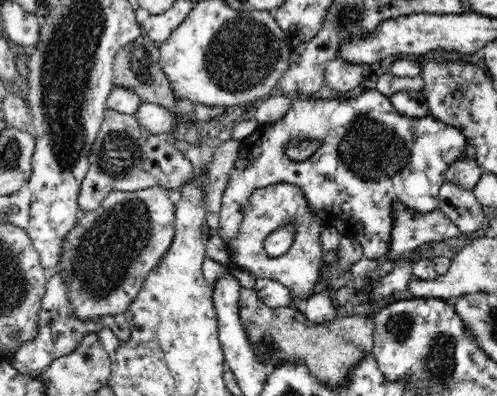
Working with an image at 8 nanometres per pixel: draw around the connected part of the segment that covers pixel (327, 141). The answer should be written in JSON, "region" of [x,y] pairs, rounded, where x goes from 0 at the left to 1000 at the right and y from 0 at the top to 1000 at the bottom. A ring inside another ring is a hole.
{"region":[[[757,225],[734,227],[722,245],[702,253],[590,253],[565,303],[545,316],[521,313],[497,348],[479,359],[479,396],[447,495],[437,581],[439,596],[457,619],[457,631],[481,591],[491,525],[507,485],[541,465],[577,462],[602,467],[630,553],[646,558],[654,573],[674,573],[688,598],[718,606],[740,657],[767,654],[783,631],[791,561],[787,510],[797,500],[835,535],[883,528],[881,485],[887,465],[895,460],[899,419],[940,376],[940,351],[926,326],[895,313],[865,288],[847,298],[807,288],[795,278],[781,247]],[[630,351],[644,356],[642,374],[618,404],[590,404],[575,386],[575,369],[586,356],[626,359]]]}

